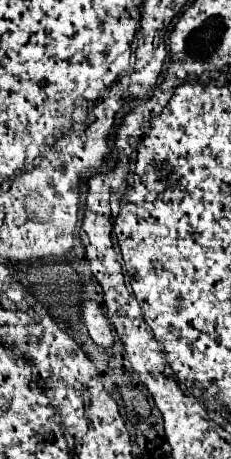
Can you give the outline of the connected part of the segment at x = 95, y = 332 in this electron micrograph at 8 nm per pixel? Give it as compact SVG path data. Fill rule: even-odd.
M85 300L81 306L83 306L83 310L81 310L83 324L85 324L91 340L101 348L111 350L115 340L113 340L113 330L111 330L111 324L107 320L103 306L95 300Z

